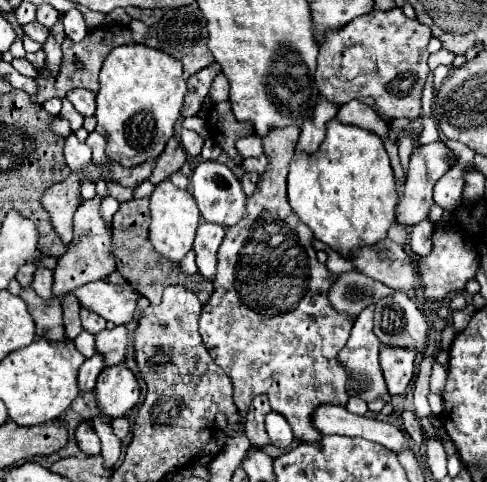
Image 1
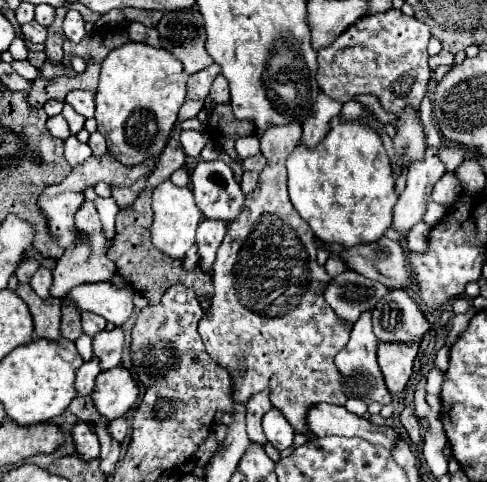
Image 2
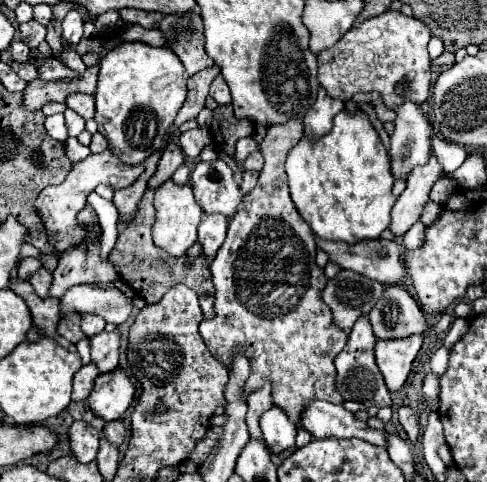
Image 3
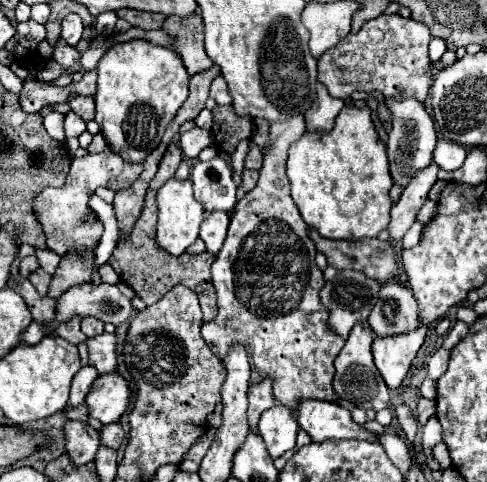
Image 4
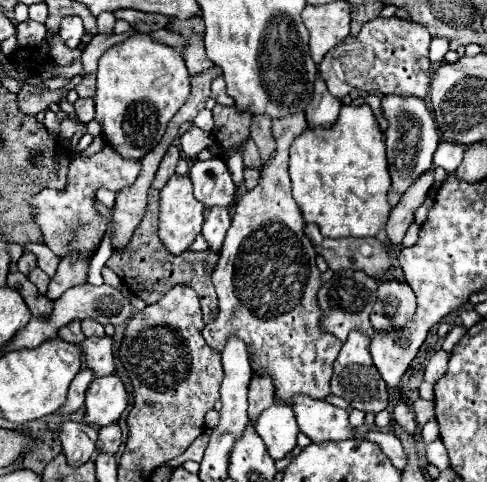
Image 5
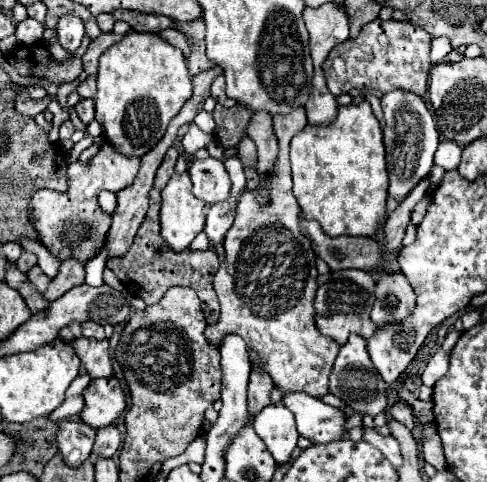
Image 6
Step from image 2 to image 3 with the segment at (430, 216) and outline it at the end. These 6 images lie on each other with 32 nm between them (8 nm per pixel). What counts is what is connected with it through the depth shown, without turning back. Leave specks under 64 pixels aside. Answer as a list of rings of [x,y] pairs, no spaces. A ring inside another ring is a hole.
[[[428,202],[426,204],[426,208],[424,208],[424,212],[422,212],[422,216],[420,216],[420,220],[426,224],[426,226],[430,226],[432,222],[436,222],[436,218],[440,218],[440,212],[442,208],[440,208],[440,204],[436,204],[436,202]]]

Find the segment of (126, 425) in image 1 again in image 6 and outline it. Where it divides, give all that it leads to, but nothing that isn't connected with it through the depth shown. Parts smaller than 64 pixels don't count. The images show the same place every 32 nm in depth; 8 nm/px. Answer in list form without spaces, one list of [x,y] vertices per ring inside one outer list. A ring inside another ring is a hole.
[[[104,426],[98,430],[96,434],[96,442],[94,442],[94,456],[104,456],[110,458],[116,454],[116,450],[120,448],[120,432],[118,428],[112,426]]]

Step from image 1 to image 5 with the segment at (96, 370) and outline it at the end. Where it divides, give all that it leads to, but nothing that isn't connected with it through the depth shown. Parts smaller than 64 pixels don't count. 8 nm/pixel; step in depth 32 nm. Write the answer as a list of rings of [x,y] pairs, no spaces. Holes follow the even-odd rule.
[[[84,368],[84,370],[80,370],[76,374],[76,378],[72,380],[70,390],[68,390],[68,400],[66,400],[66,404],[64,404],[62,412],[60,412],[62,416],[68,416],[70,412],[84,406],[84,394],[86,394],[86,390],[88,390],[88,386],[90,386],[90,382],[94,378],[96,378],[96,374],[92,374],[90,368]]]

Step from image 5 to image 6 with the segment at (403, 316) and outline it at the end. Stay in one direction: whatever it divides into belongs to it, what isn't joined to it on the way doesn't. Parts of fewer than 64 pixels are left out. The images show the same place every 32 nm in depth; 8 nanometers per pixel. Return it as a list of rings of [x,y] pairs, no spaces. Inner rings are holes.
[[[384,274],[376,284],[376,304],[372,306],[370,318],[380,326],[404,322],[416,306],[416,294],[404,274]]]

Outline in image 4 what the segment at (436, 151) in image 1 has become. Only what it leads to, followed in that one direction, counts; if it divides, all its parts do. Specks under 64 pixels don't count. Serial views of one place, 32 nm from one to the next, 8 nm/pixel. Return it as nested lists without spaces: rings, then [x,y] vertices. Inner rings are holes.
[[[432,160],[426,168],[420,168],[412,178],[410,184],[404,188],[400,200],[392,206],[392,220],[388,224],[388,232],[392,240],[402,240],[406,230],[416,222],[418,210],[428,200],[428,192],[438,180],[438,166]]]

